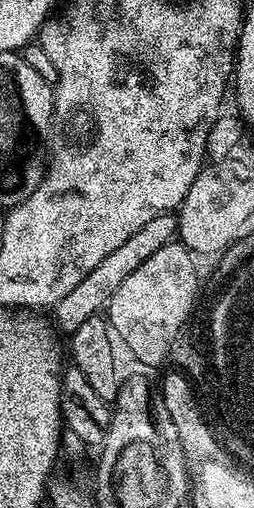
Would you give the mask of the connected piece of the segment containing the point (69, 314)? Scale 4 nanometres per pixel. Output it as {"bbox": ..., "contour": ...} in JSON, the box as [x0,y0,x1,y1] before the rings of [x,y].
{"bbox":[55,214,178,333],"contour":[[[175,214],[159,215],[151,221],[146,221],[146,225],[138,229],[138,233],[131,235],[123,245],[118,245],[114,253],[109,253],[94,269],[90,269],[90,273],[86,273],[86,277],[82,277],[82,281],[78,281],[78,285],[74,285],[74,289],[70,289],[70,293],[66,293],[66,297],[56,303],[55,326],[61,332],[64,330],[65,333],[71,333],[78,329],[78,325],[82,325],[82,321],[90,321],[90,317],[101,314],[107,308],[110,297],[118,293],[118,285],[122,285],[122,281],[126,281],[126,277],[134,273],[134,269],[139,269],[144,262],[150,261],[150,257],[154,257],[158,249],[173,242],[177,235],[178,219]]]}

